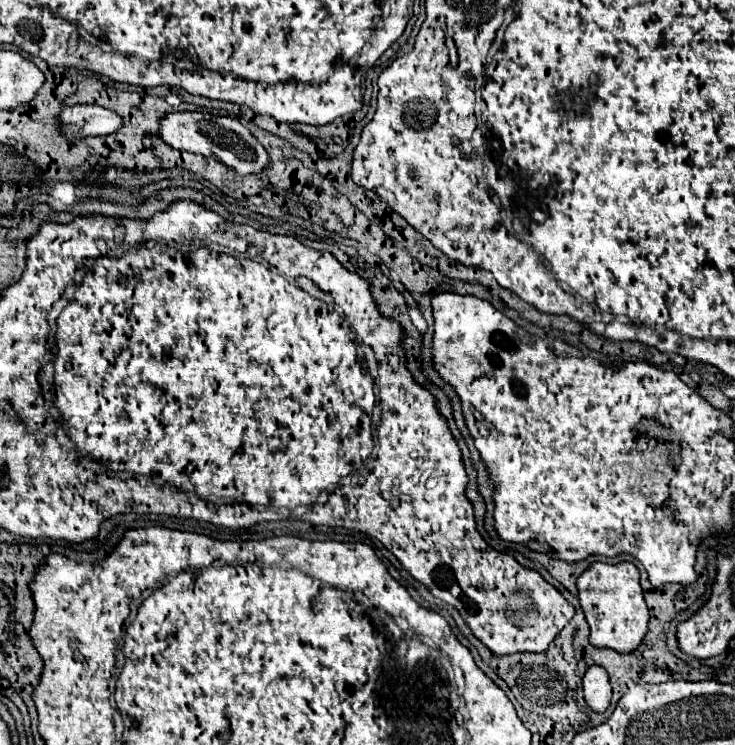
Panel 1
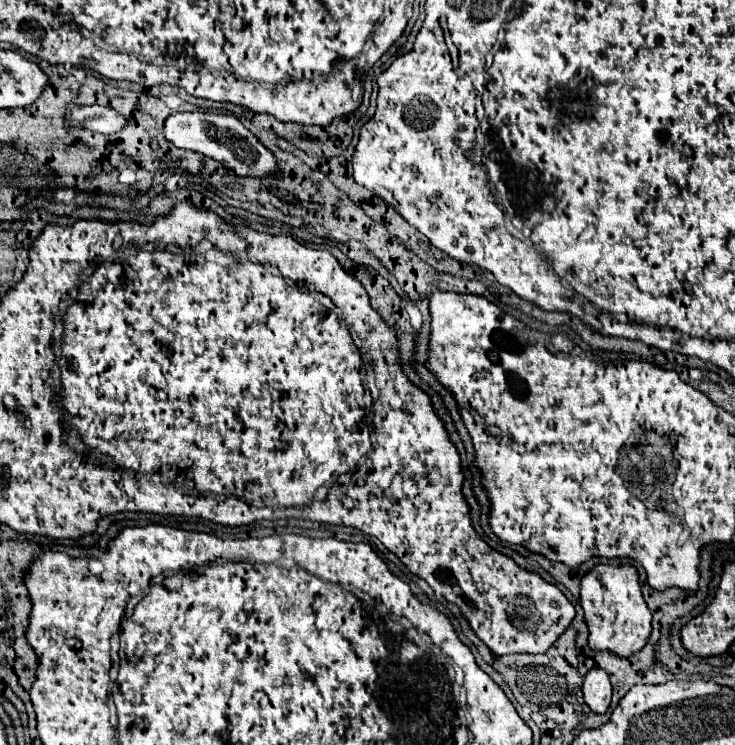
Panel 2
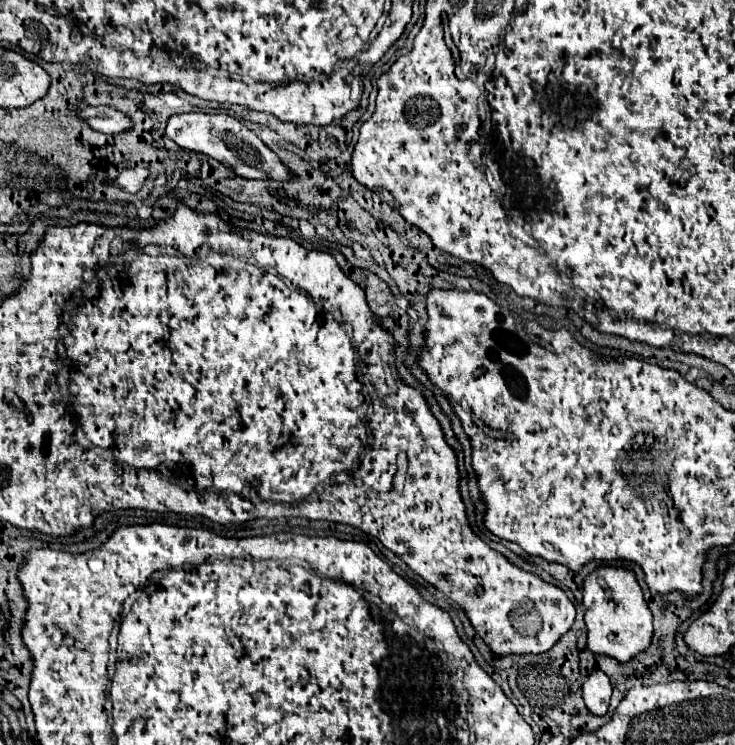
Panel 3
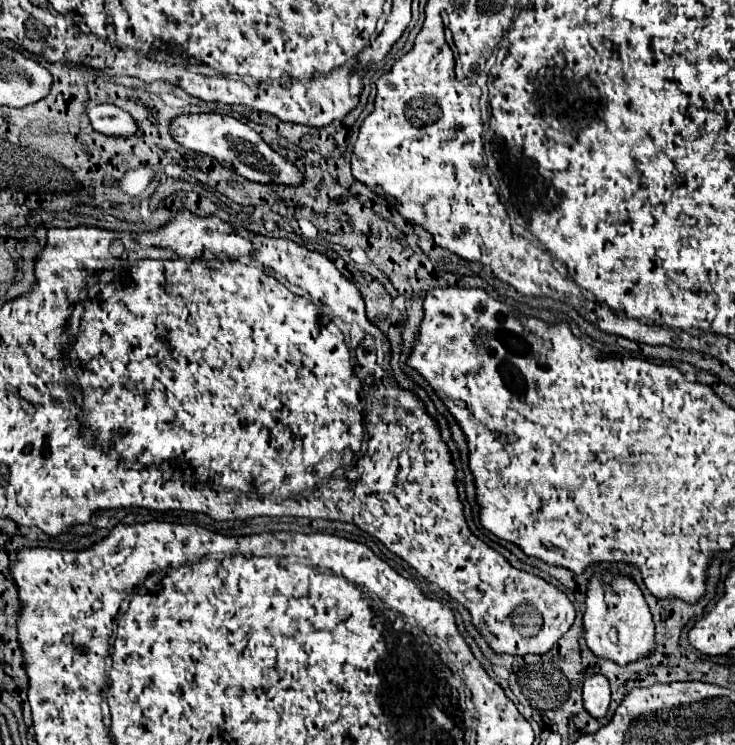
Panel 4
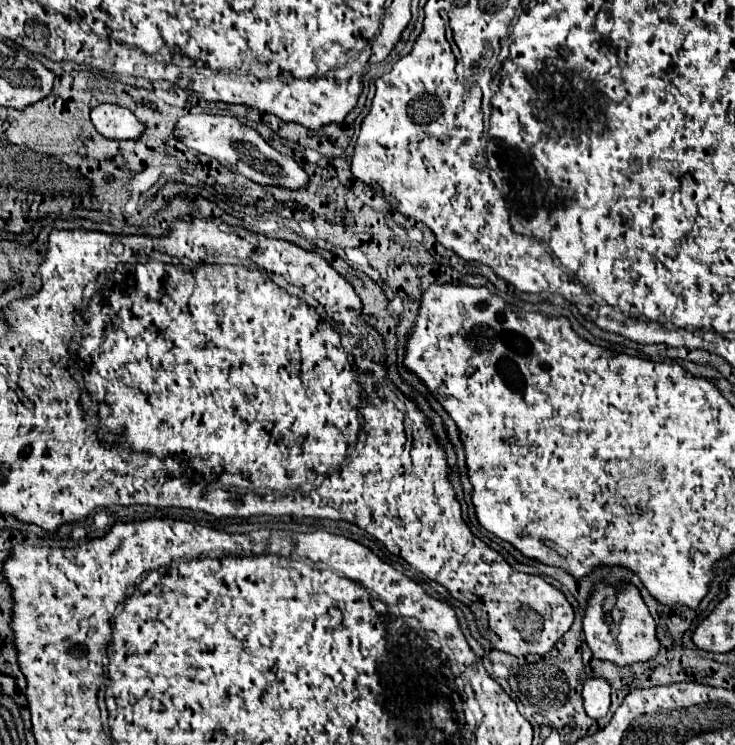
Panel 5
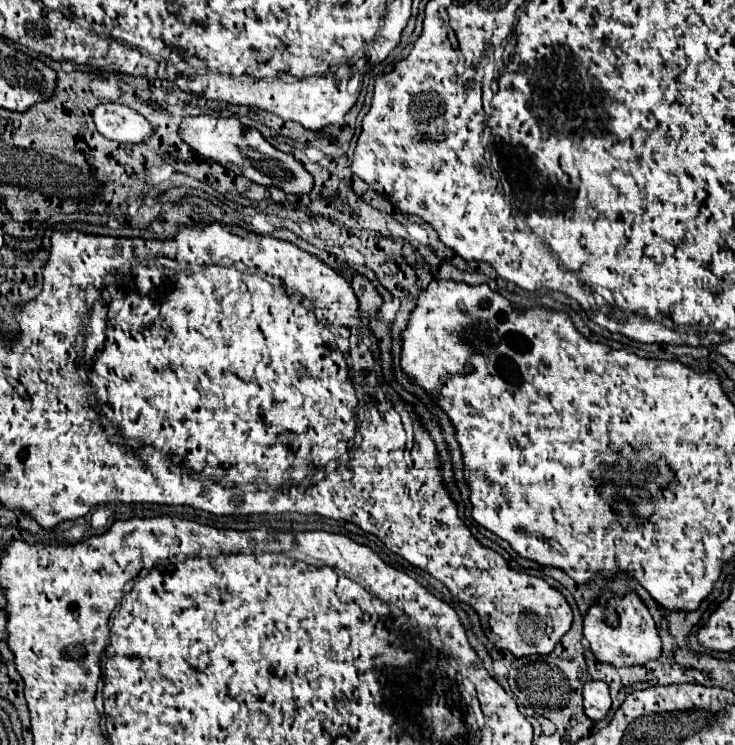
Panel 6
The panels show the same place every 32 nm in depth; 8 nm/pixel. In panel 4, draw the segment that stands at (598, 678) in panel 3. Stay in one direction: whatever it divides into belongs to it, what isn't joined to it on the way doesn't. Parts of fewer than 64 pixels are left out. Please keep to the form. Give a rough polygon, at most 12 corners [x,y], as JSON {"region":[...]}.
{"region":[[604,674],[584,680],[584,708],[604,718],[610,706],[610,684]]}

